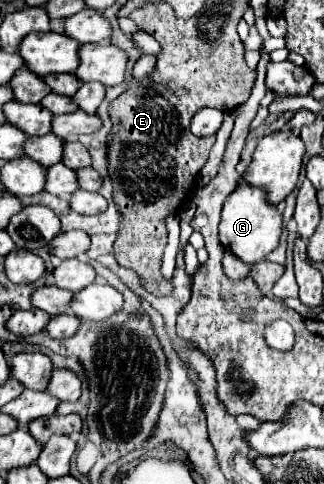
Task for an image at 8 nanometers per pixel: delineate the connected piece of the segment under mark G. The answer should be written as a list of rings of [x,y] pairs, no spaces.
[[[246,181],[238,185],[238,189],[226,199],[222,209],[222,221],[220,221],[220,243],[226,251],[242,259],[246,265],[254,265],[266,255],[270,255],[280,241],[282,235],[282,211],[280,207],[268,205],[264,201],[262,189],[250,189]]]

